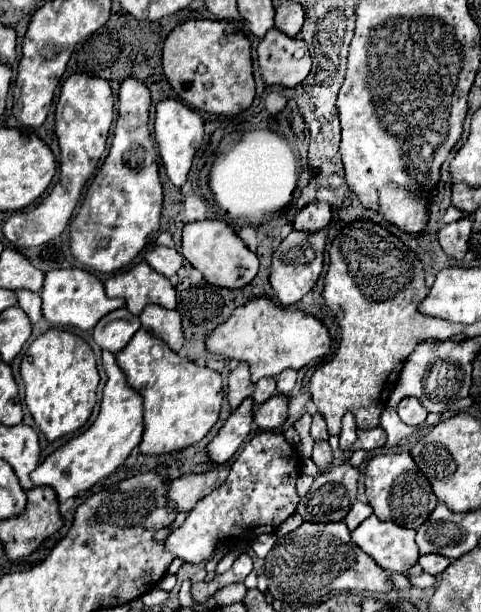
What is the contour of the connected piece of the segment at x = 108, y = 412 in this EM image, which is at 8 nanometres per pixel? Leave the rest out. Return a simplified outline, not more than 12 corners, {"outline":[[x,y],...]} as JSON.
{"outline":[[110,351],[96,421],[30,475],[60,503],[112,475],[142,439],[142,395]]}

